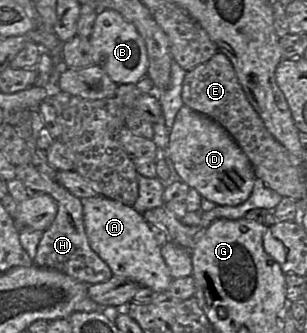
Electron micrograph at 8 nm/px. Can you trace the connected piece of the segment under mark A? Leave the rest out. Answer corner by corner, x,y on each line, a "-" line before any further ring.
102,195
81,199
81,201
83,206
84,226
89,244
109,266
113,275
132,280
140,286
148,287
158,293
165,293
173,278
161,254
161,246
157,242
143,215
137,212
133,206
128,206

